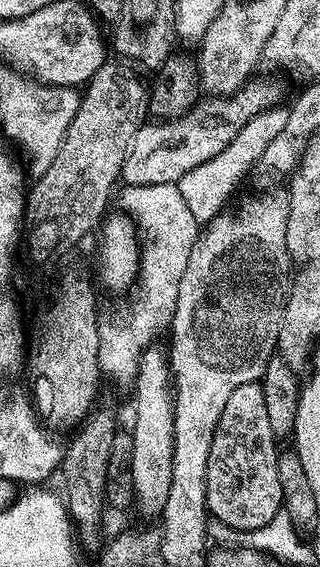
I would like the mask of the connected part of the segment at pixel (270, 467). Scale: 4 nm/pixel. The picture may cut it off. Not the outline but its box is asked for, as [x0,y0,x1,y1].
[206,382,282,530]

